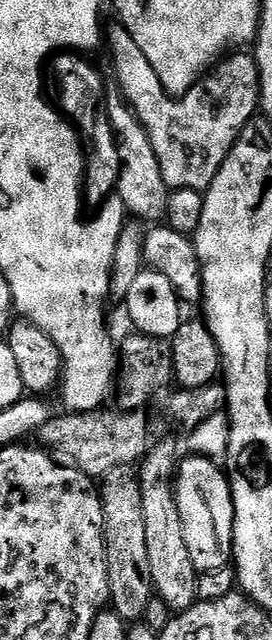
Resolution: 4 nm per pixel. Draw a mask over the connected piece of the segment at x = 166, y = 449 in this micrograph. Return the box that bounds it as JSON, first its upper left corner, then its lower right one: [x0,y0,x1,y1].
[137,440,200,611]

